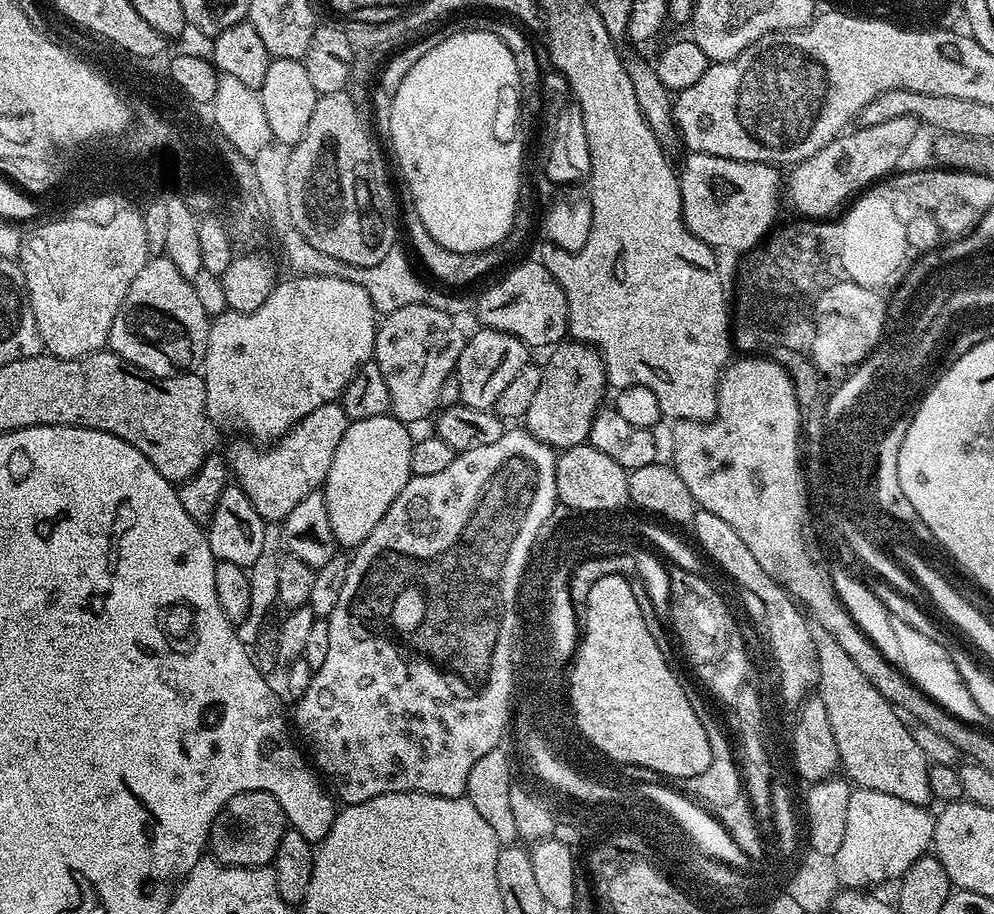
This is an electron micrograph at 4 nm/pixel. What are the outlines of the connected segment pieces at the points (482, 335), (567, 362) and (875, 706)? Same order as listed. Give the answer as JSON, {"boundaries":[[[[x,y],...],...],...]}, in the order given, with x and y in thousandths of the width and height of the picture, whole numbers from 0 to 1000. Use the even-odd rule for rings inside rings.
{"boundaries":[[[[484,358],[470,369],[465,379],[465,387],[459,397],[458,409],[461,414],[463,442],[469,445],[494,447],[499,441],[501,431],[525,405],[525,400],[533,397],[533,382],[517,365],[509,365],[505,361]]],[[[564,374],[550,389],[551,395],[545,398],[545,418],[533,440],[533,449],[529,449],[525,457],[525,464],[534,477],[557,492],[576,490],[591,482],[600,452],[609,441],[608,425],[613,423],[613,418],[608,391],[597,377],[582,374]]],[[[823,694],[823,698],[819,698],[819,711],[823,711],[821,753],[835,786],[835,800],[843,816],[848,848],[862,862],[899,869],[899,873],[907,873],[907,877],[937,881],[940,872],[934,846],[936,837],[924,816],[921,800],[912,796],[902,775],[879,755],[875,742],[859,729],[855,716],[843,707],[839,694]]]]}

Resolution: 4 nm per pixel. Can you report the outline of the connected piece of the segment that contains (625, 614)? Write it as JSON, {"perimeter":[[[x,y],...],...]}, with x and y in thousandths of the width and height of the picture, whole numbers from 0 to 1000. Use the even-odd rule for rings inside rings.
{"perimeter":[[[622,627],[611,628],[604,632],[596,641],[592,648],[587,649],[586,656],[588,656],[588,666],[586,665],[586,673],[588,676],[588,693],[586,694],[586,711],[584,719],[577,724],[577,739],[575,767],[577,767],[577,781],[584,787],[584,792],[592,800],[594,812],[604,814],[608,817],[608,823],[616,823],[618,829],[627,829],[633,836],[640,836],[642,839],[650,839],[653,846],[660,847],[665,845],[668,849],[680,849],[681,854],[689,853],[695,849],[706,847],[706,842],[710,842],[710,838],[714,838],[714,811],[710,807],[710,799],[708,798],[708,788],[706,783],[700,780],[700,775],[696,771],[696,766],[692,763],[690,754],[684,749],[682,741],[676,736],[676,731],[673,719],[666,716],[664,710],[665,701],[660,698],[659,694],[652,688],[650,677],[650,670],[642,667],[642,659],[638,659],[638,646],[636,644],[637,636],[631,629],[624,629]]]}

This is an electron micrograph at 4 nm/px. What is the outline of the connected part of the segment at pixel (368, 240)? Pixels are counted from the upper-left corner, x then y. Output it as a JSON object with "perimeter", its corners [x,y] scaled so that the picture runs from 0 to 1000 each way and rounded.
{"perimeter":[[[349,100],[319,104],[316,125],[312,125],[312,138],[299,158],[293,159],[291,176],[288,177],[289,211],[292,233],[296,246],[304,254],[304,259],[318,274],[331,280],[355,288],[356,291],[376,291],[391,277],[394,267],[399,266],[400,236],[398,241],[398,219],[390,202],[390,188],[386,175],[370,146],[368,131],[361,127],[353,104]]]}

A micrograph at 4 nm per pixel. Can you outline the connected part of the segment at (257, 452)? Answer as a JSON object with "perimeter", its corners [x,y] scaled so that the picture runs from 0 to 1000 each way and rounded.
{"perimeter":[[[342,440],[325,442],[320,444],[308,457],[304,457],[281,481],[263,488],[258,484],[251,484],[248,480],[233,486],[227,493],[227,507],[232,520],[239,526],[241,534],[256,549],[256,558],[268,571],[284,571],[308,545],[308,540],[319,537],[325,531],[328,519],[332,519],[332,505],[336,505],[336,492],[340,492],[340,484],[344,484],[344,475],[348,475],[352,461],[346,452],[346,443]]]}

